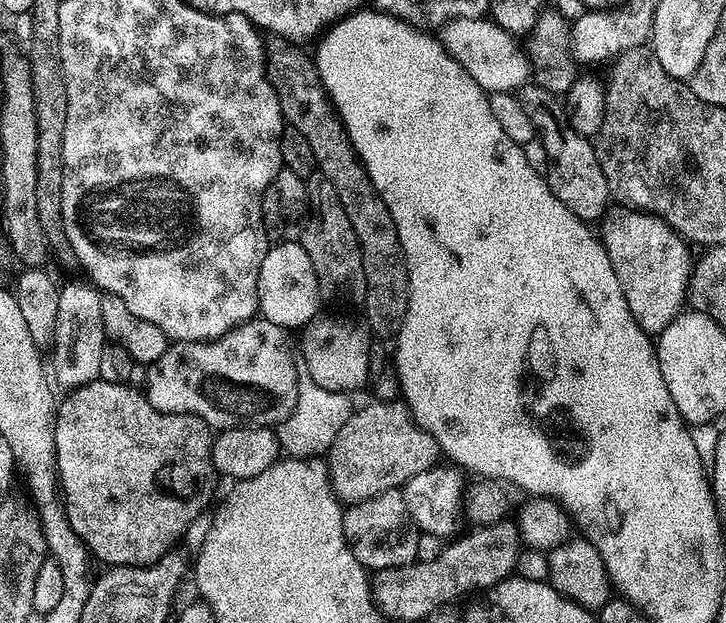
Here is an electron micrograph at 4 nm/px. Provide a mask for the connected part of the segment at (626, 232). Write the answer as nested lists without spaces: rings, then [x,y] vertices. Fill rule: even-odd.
[[[623,206],[613,207],[605,215],[598,232],[606,254],[610,254],[610,266],[618,274],[622,294],[626,294],[626,306],[630,306],[630,314],[634,314],[638,326],[649,334],[666,330],[686,304],[694,267],[693,249],[688,241],[660,217]]]

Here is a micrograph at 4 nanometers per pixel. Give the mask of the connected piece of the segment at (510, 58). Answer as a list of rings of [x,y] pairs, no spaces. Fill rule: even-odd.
[[[488,18],[456,19],[445,24],[438,39],[448,56],[466,70],[485,92],[514,92],[529,83],[532,76],[531,60],[516,44],[517,39]]]

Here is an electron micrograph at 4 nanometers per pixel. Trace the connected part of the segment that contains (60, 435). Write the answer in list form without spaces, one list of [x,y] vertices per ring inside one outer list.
[[[97,378],[84,384],[81,388],[71,389],[65,400],[59,401],[56,409],[56,429],[54,430],[54,446],[56,447],[56,475],[62,493],[62,499],[68,507],[68,521],[78,534],[78,538],[86,545],[89,553],[96,556],[104,566],[127,566],[143,568],[145,564],[158,562],[167,552],[173,551],[181,543],[184,532],[200,512],[209,507],[212,495],[216,492],[218,473],[212,461],[213,429],[202,418],[190,414],[174,414],[158,412],[150,406],[147,395],[139,387],[132,387],[127,382],[115,384],[112,380]]]

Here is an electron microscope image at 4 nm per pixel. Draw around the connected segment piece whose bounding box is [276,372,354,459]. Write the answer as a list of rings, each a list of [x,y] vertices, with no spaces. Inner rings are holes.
[[[299,373],[298,378],[298,402],[291,415],[277,427],[277,440],[281,449],[293,459],[318,458],[331,448],[334,438],[352,415],[354,406],[345,393],[320,388],[308,373]]]

